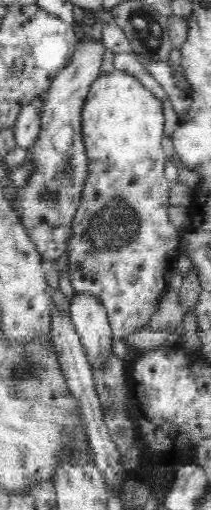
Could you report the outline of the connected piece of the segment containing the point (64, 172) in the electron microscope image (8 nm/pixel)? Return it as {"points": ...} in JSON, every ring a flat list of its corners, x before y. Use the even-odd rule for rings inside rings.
{"points":[[86,29,85,37,76,41,71,59,59,69,47,88,48,97,41,109,43,131,30,151,31,156,35,156,37,170,24,187,16,210,44,263,57,260,69,248,75,235,73,223,90,175,90,161,83,141,82,109,91,84,103,73,101,65,105,53,107,45,103,43,99,29]]}

